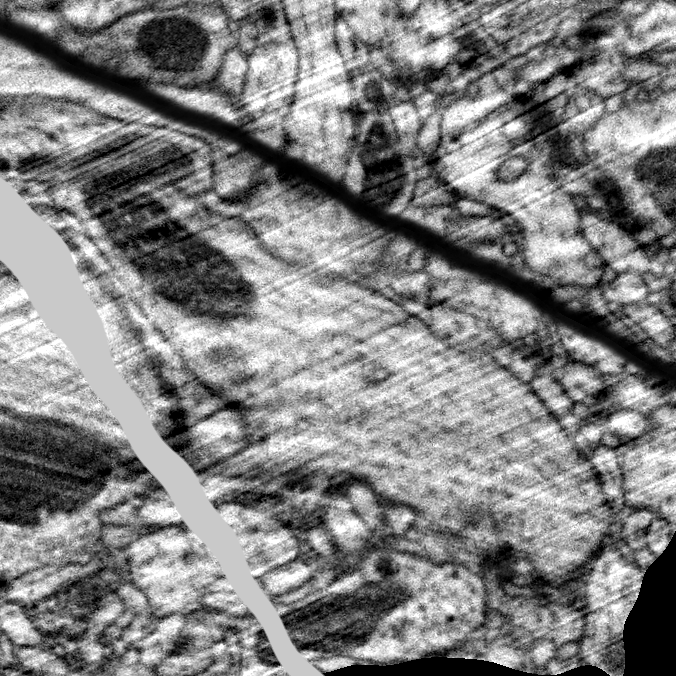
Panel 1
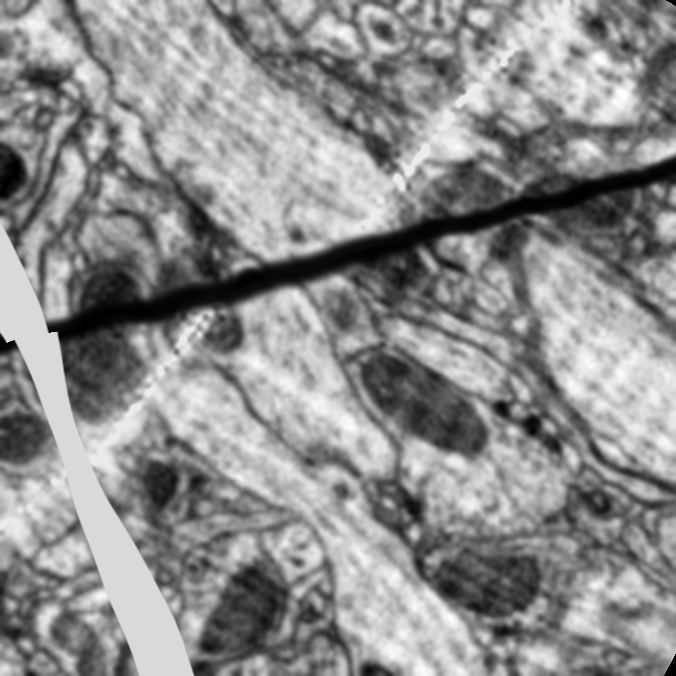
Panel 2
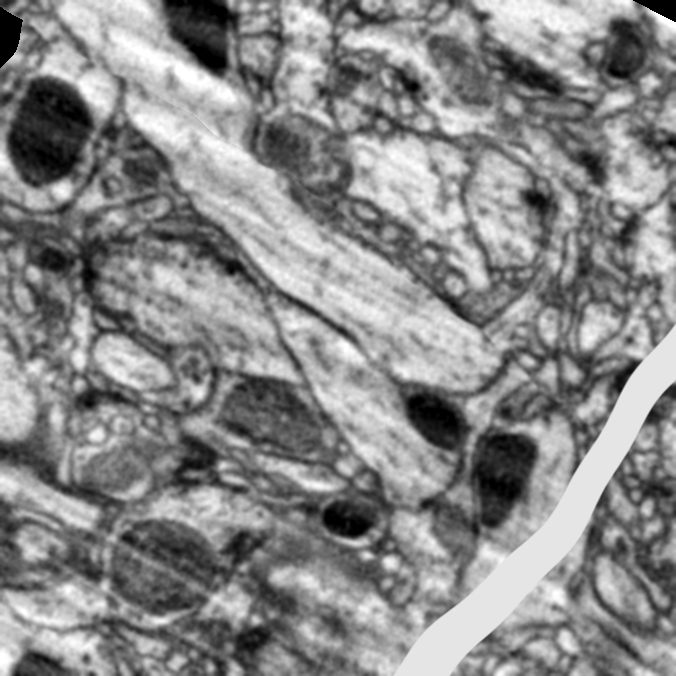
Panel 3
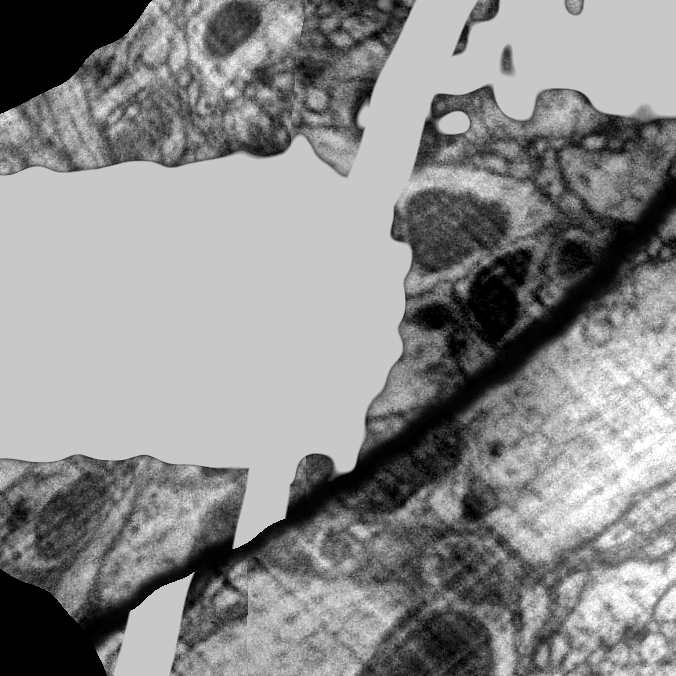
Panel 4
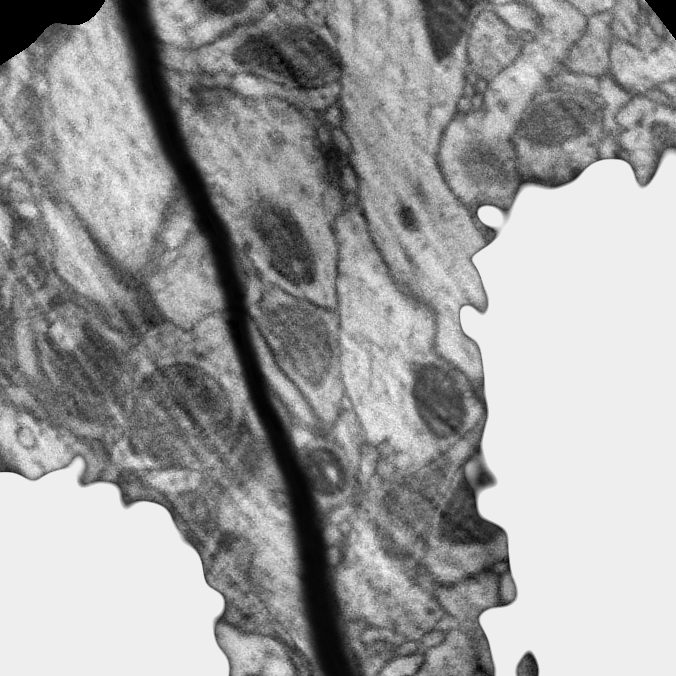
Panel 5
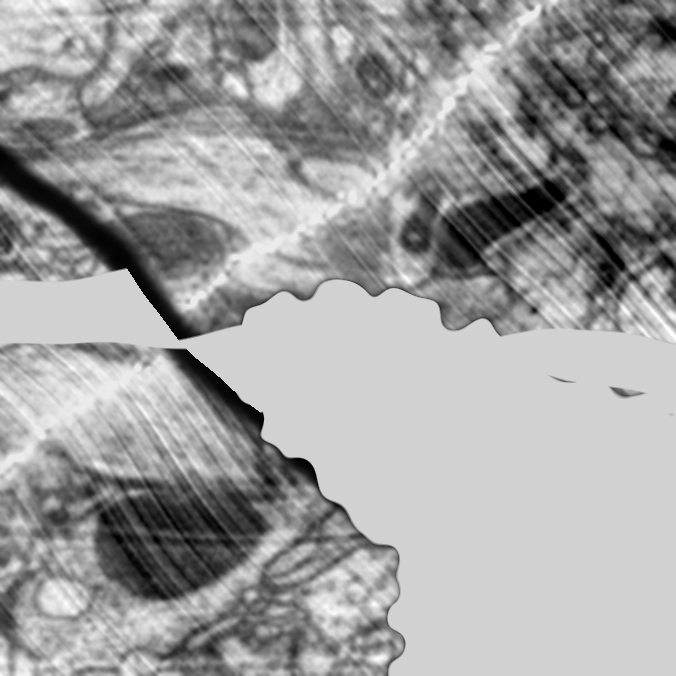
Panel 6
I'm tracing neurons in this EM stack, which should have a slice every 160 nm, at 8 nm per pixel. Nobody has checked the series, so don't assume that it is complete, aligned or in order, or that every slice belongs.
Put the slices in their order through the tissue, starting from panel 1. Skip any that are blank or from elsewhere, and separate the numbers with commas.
1, 6, 4, 2, 5, 3

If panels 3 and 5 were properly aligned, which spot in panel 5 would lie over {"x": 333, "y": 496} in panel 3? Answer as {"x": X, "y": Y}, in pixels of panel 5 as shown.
{"x": 311, "y": 440}

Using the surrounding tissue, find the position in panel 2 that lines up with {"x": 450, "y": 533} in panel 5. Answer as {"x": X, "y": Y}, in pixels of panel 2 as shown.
{"x": 133, "y": 280}

